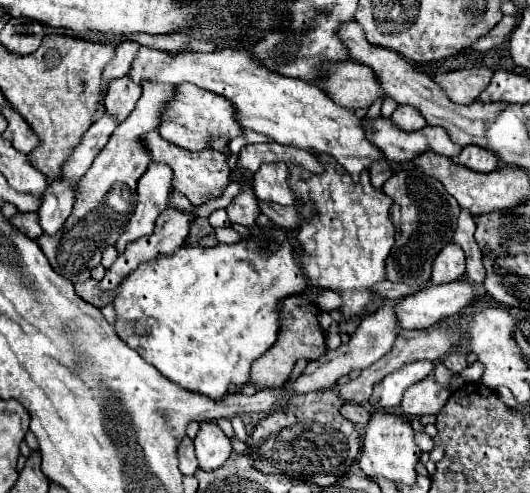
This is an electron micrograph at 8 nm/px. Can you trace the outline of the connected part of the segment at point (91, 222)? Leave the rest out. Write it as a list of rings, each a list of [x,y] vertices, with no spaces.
[[[142,81],[142,87],[144,93],[138,99],[134,111],[128,115],[126,121],[118,125],[118,131],[110,135],[106,147],[96,155],[92,167],[80,179],[80,193],[76,197],[70,217],[64,223],[64,229],[58,231],[58,235],[54,237],[48,237],[44,233],[42,239],[38,239],[38,245],[42,247],[54,271],[70,279],[72,283],[86,281],[90,277],[90,269],[100,263],[104,247],[116,245],[118,237],[122,235],[124,225],[128,223],[136,207],[136,183],[152,161],[150,151],[142,141],[142,135],[160,129],[162,113],[176,95],[176,87],[166,83]]]

